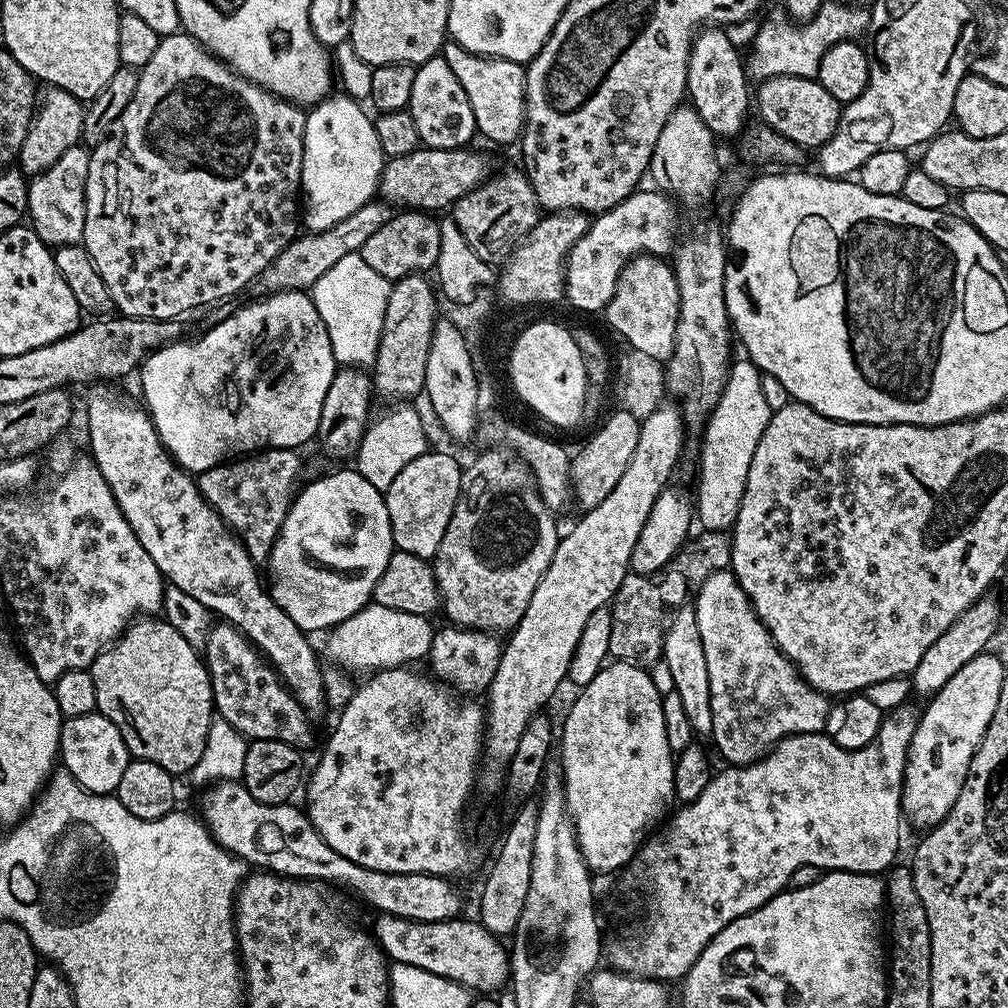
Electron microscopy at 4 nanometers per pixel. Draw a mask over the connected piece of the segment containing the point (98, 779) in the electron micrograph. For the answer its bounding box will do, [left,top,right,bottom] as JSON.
[60,712,130,796]

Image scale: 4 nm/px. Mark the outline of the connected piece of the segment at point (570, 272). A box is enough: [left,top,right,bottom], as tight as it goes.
[564,190,681,313]

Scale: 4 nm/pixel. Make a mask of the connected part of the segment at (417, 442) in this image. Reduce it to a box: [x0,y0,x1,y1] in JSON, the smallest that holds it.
[354,406,430,493]

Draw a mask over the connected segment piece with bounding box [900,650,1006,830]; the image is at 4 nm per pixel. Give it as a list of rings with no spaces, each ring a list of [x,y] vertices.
[[[985,650],[979,656],[975,656],[970,662],[966,662],[966,666],[962,666],[962,670],[958,670],[958,674],[954,674],[954,678],[950,678],[950,682],[946,682],[946,686],[942,686],[942,690],[938,690],[929,700],[928,709],[924,712],[924,717],[919,717],[916,729],[912,735],[912,740],[908,743],[908,761],[904,767],[904,787],[900,794],[900,806],[903,815],[912,824],[917,824],[920,830],[933,828],[935,824],[940,824],[946,818],[946,814],[950,814],[950,810],[954,806],[954,802],[958,798],[958,794],[962,790],[962,786],[968,777],[968,767],[974,758],[974,754],[978,750],[978,746],[982,742],[982,738],[986,734],[986,730],[990,726],[990,718],[994,718],[994,710],[998,710],[998,694],[1002,694],[1002,678],[1006,675],[1004,664],[996,656],[991,656],[991,651]]]

